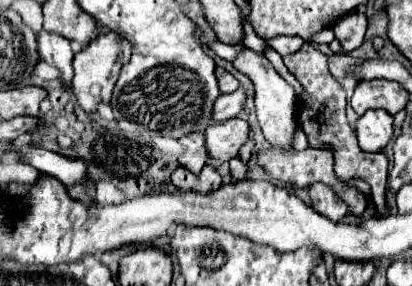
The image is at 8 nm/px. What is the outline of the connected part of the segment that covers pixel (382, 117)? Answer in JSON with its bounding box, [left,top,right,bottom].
[357,110,393,152]

